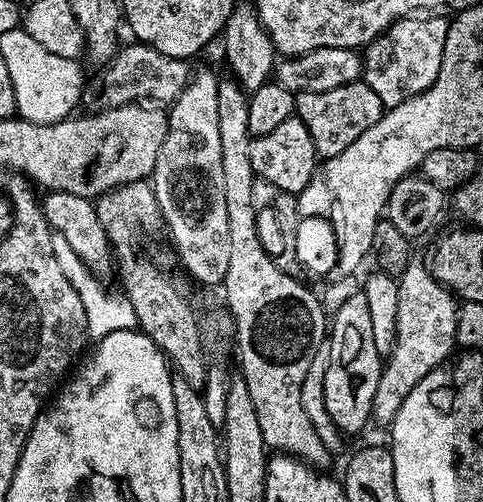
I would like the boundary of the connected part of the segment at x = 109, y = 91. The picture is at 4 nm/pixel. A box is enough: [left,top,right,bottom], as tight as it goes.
[102,41,192,108]

